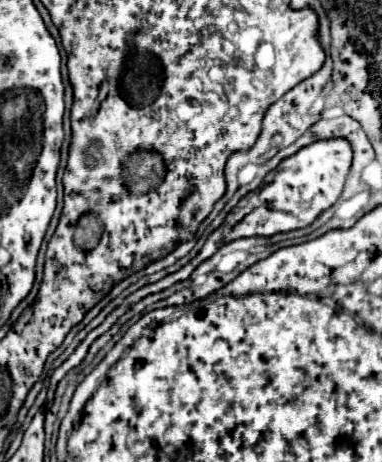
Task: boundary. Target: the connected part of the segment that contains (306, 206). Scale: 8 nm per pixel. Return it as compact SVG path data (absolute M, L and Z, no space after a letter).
M325 139L325 141L315 141L303 149L299 149L295 155L283 159L277 169L269 171L263 185L257 187L255 191L247 193L233 209L231 213L225 217L223 225L219 229L215 229L203 249L199 251L197 257L193 257L185 267L181 267L179 271L163 277L161 281L157 283L151 283L151 285L145 285L141 289L137 289L135 293L131 293L127 299L126 304L122 304L118 308L115 308L100 324L97 329L93 329L79 345L77 349L69 355L69 359L63 361L61 367L55 369L55 373L51 375L51 385L49 385L49 391L55 391L57 383L63 379L63 375L67 371L71 371L73 367L77 367L83 357L87 355L87 349L89 345L101 336L101 333L108 331L112 325L125 314L130 307L128 305L135 305L139 299L147 297L149 293L157 293L157 291L163 291L167 287L171 287L173 283L177 281L183 281L187 279L195 269L197 265L201 265L205 259L209 259L221 245L229 243L229 241L235 241L235 239L241 239L241 237L271 237L275 233L283 233L283 231L291 231L291 229L303 229L307 225L311 225L325 209L329 209L341 195L343 191L343 185L345 185L345 177L347 177L347 171L351 167L351 145L345 141L345 139Z

